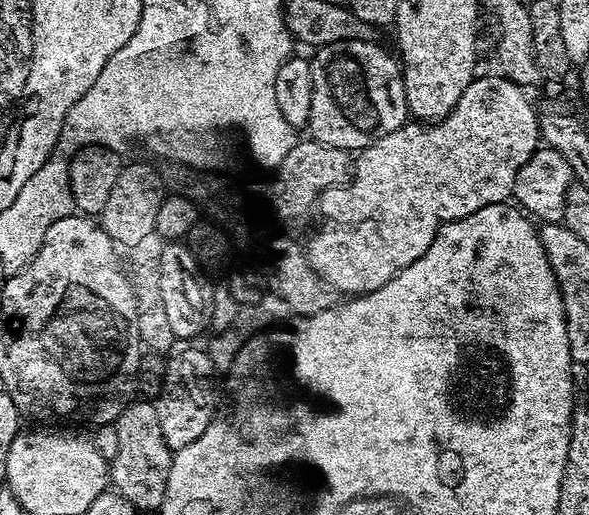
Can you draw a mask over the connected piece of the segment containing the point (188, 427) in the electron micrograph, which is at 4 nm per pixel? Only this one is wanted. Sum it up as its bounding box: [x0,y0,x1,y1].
[155,348,219,451]

